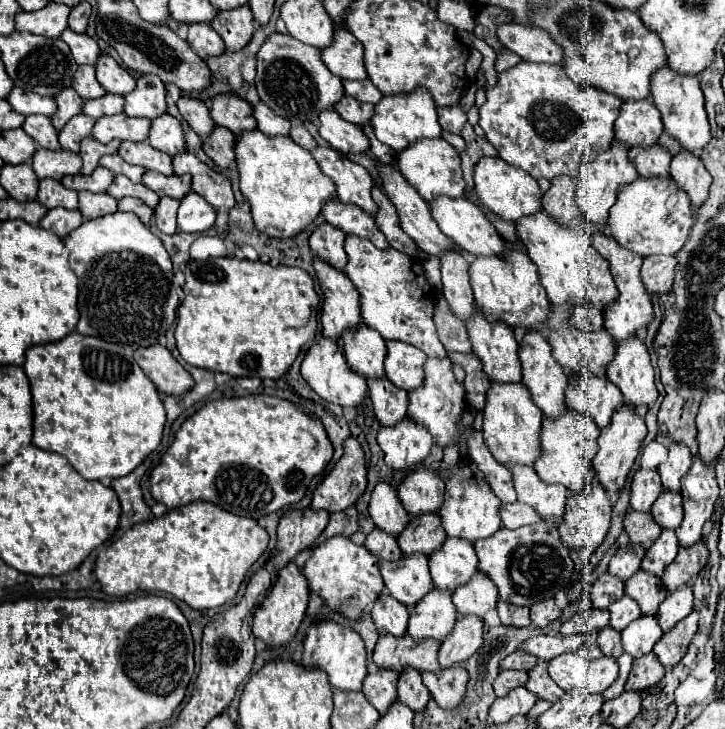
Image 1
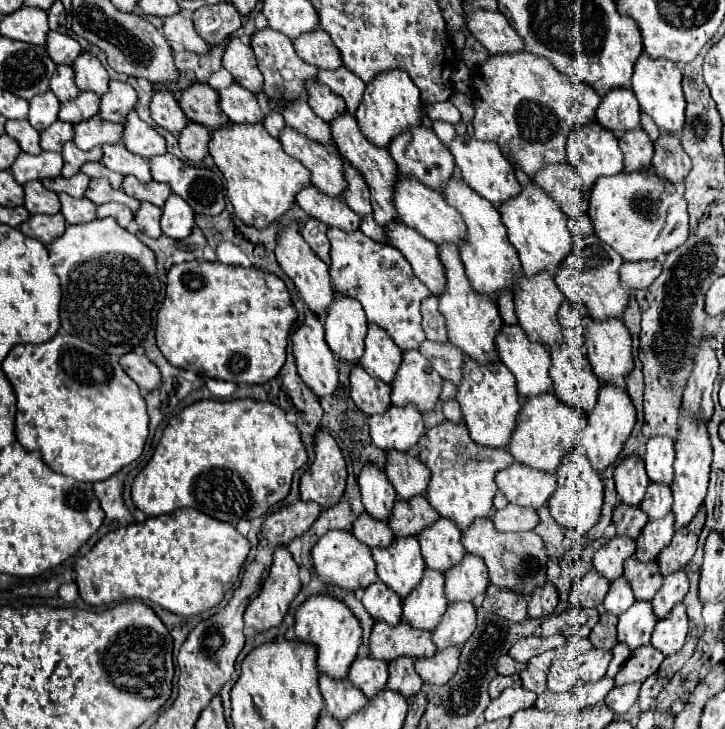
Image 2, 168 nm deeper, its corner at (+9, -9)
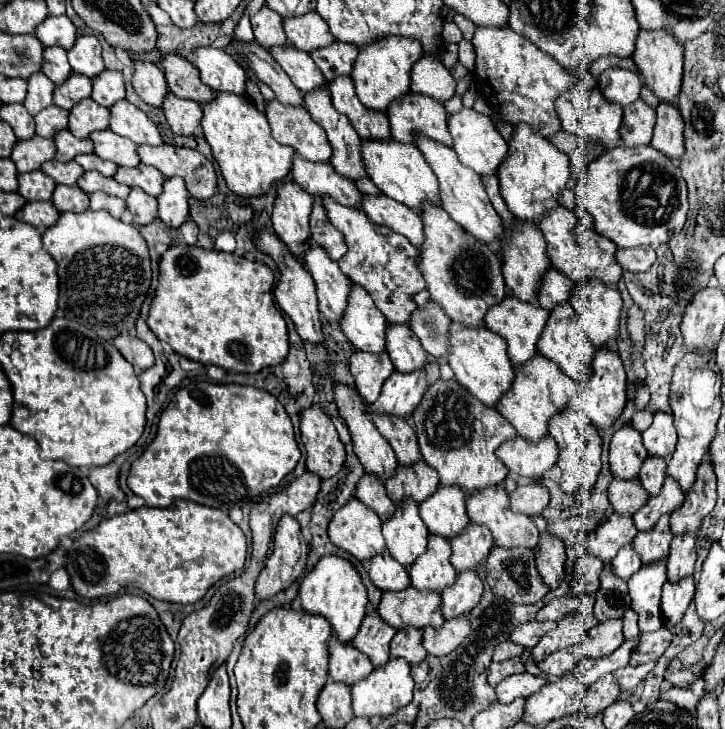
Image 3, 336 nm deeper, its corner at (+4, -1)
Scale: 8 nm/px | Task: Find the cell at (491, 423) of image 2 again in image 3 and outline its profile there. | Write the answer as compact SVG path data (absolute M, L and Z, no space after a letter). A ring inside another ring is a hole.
M484 326L482 328L460 328L460 330L450 332L450 346L448 346L446 358L456 380L486 406L496 406L502 394L512 386L514 366L508 358L506 342L502 336L490 332Z

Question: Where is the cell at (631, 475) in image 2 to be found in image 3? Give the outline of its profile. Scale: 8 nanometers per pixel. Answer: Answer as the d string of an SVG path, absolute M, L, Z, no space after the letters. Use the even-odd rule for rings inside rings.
M630 424L614 432L610 440L610 472L614 478L634 478L646 458L642 436Z

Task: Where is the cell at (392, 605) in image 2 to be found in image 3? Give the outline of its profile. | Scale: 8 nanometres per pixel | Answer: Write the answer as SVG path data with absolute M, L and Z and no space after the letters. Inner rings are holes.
M384 550L384 554L378 554L378 558L370 560L370 578L380 590L404 590L410 584L408 570L390 558L390 552Z

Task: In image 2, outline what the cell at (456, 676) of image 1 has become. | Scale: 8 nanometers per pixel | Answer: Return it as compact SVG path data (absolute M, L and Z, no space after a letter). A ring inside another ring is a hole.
M455 646L435 652L433 658L419 658L415 662L415 670L421 676L421 680L431 686L443 686L445 682L449 682L449 678L453 678L453 674L457 672L457 666L459 648Z

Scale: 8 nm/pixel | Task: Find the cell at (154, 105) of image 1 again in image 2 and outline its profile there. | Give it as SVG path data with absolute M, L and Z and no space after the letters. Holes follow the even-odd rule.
M111 82L109 92L101 96L101 112L99 116L109 122L123 124L127 114L137 106L137 92L127 82Z

